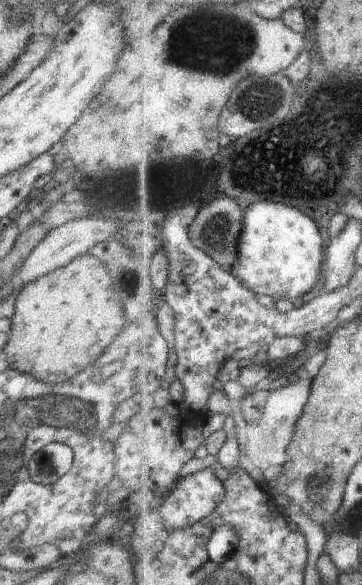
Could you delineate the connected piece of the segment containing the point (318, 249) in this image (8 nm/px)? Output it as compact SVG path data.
M255 202L243 218L245 230L241 236L241 250L239 250L239 260L235 264L236 277L245 284L249 290L253 290L257 295L269 295L277 300L297 298L307 294L309 290L318 288L324 282L321 280L321 268L325 260L325 242L321 232L317 230L317 224L297 210L295 206L287 204L277 204L277 202Z

